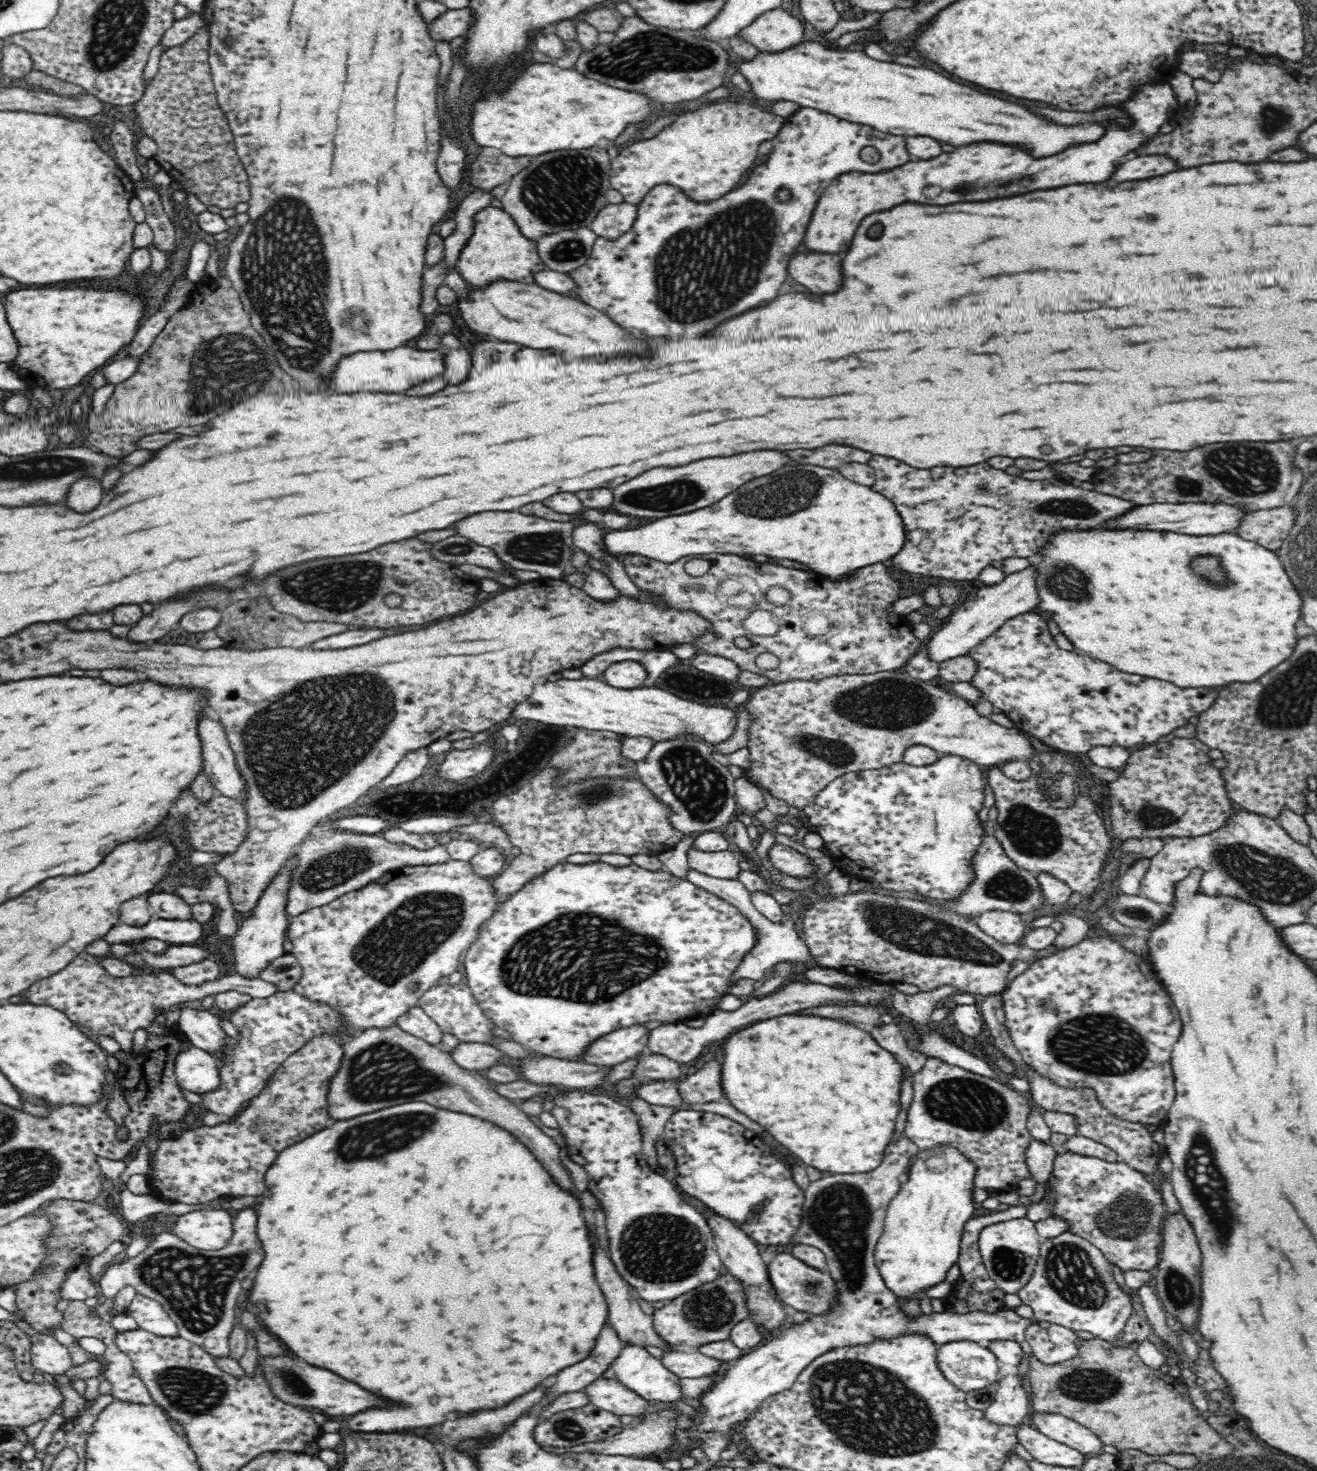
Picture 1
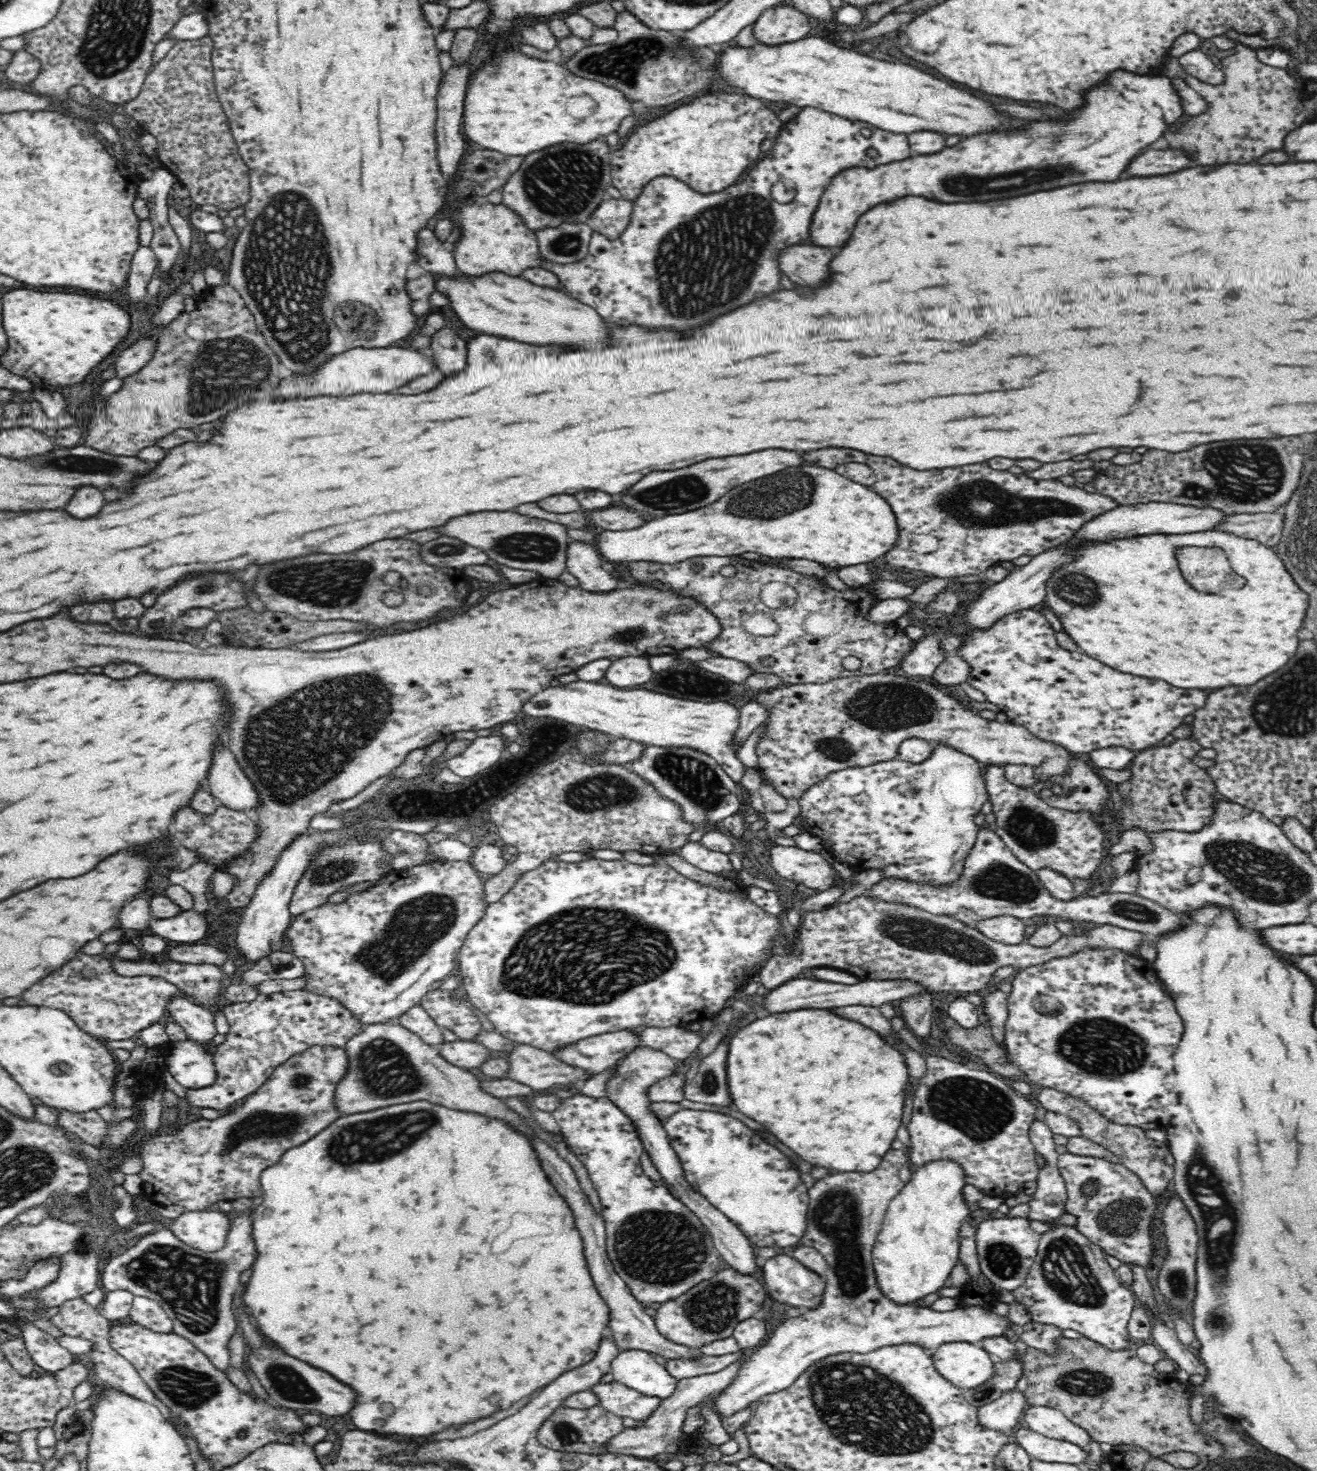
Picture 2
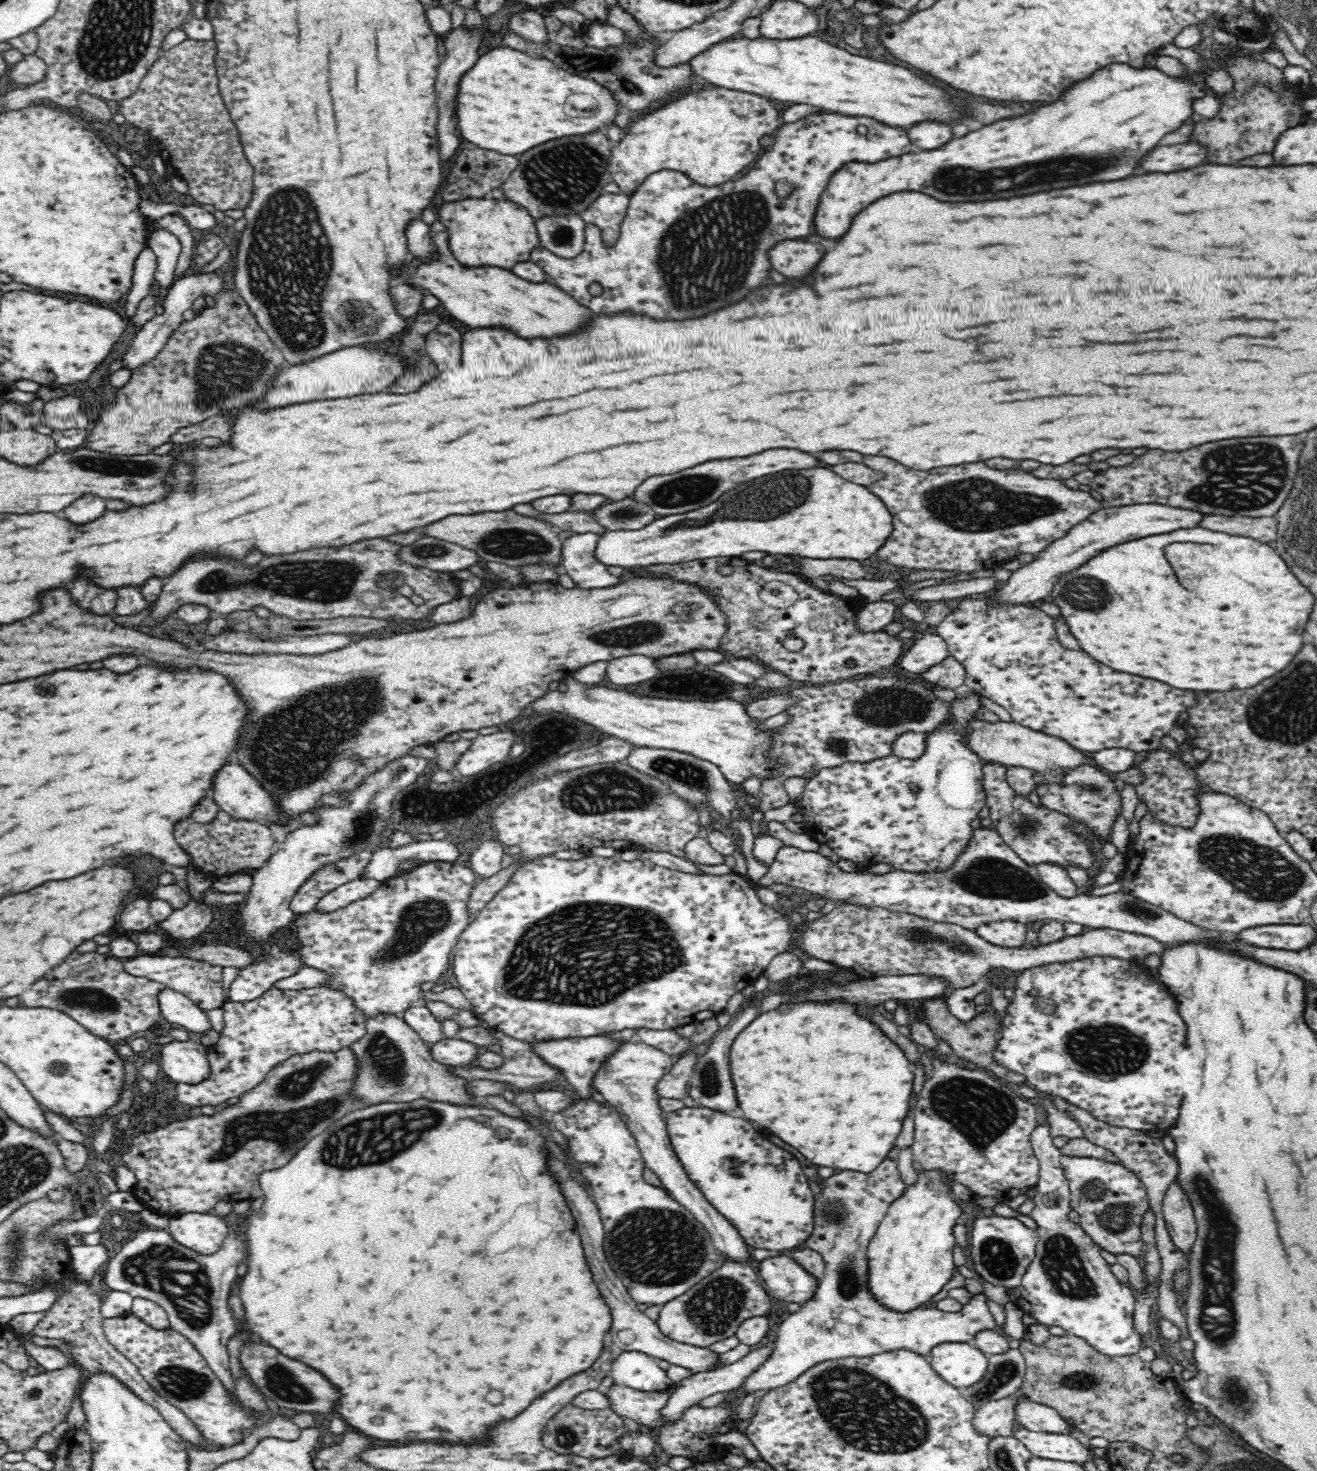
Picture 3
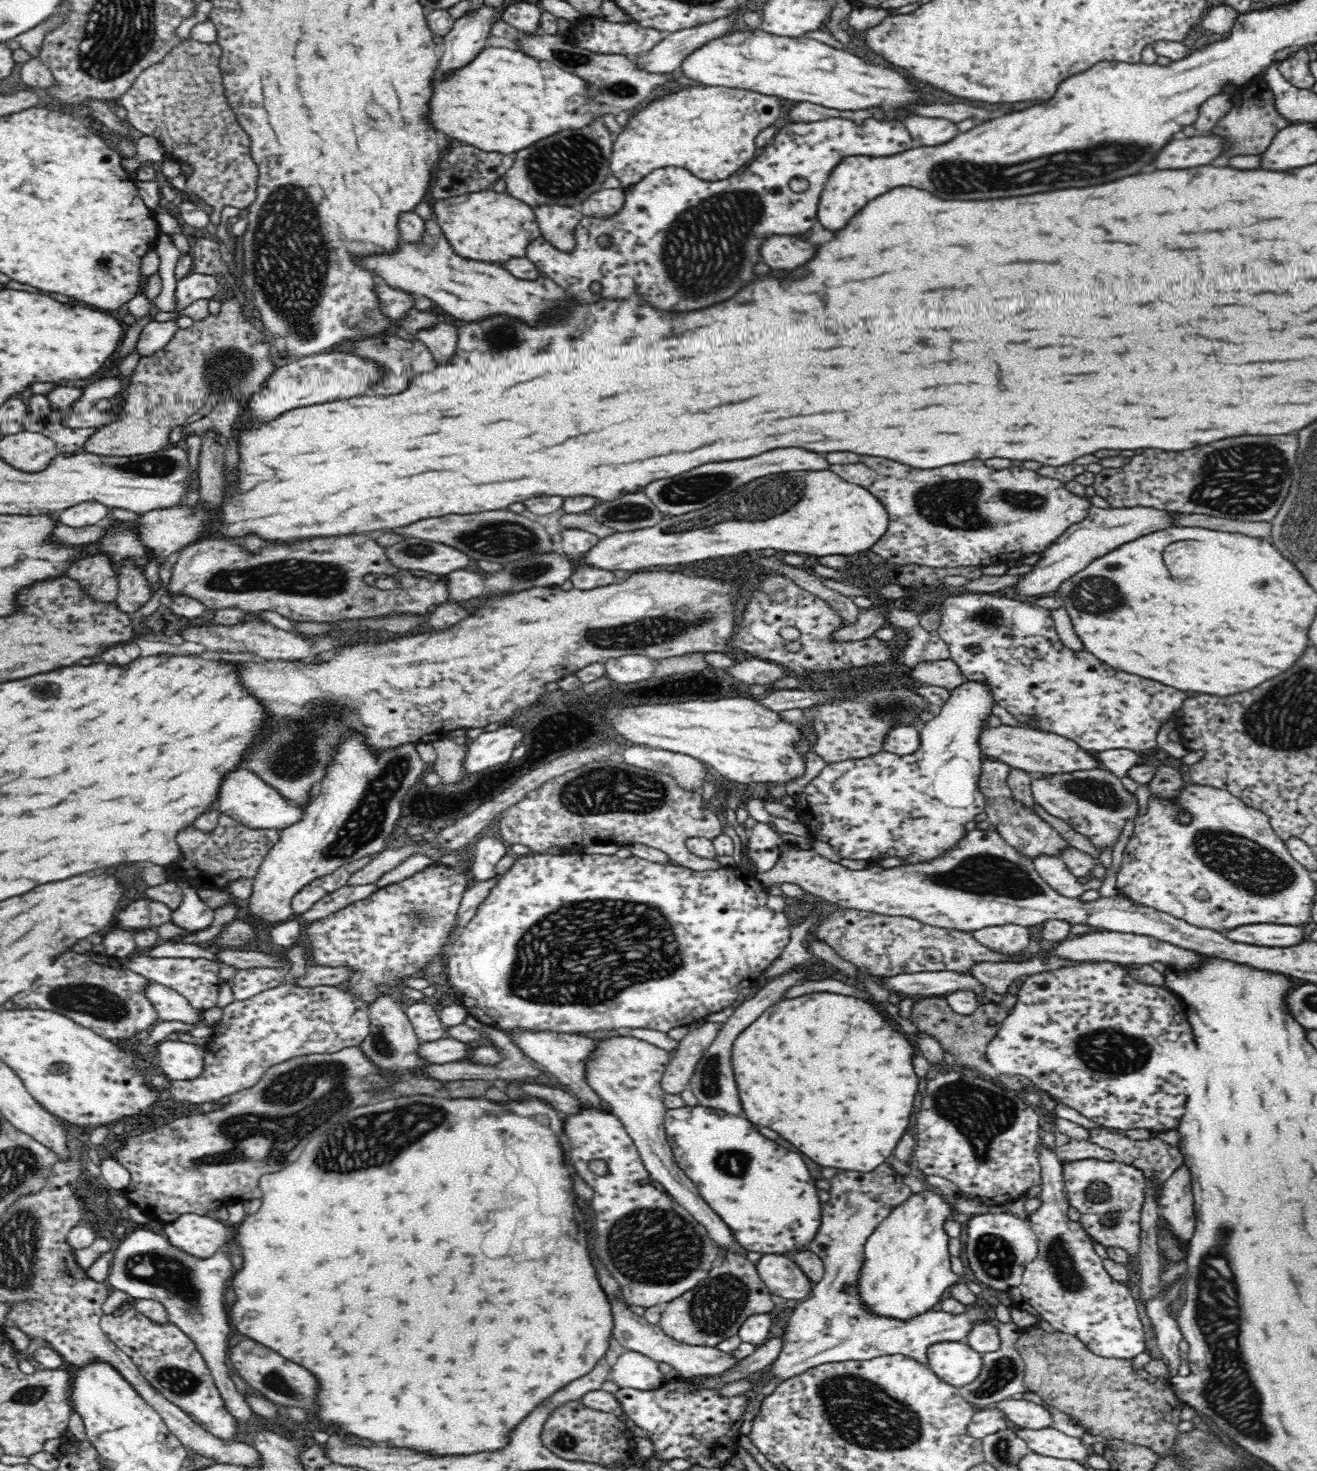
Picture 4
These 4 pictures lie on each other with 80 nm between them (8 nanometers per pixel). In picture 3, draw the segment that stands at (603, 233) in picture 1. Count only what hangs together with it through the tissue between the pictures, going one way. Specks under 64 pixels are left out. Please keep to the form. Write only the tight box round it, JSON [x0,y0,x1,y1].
[581,192,628,238]

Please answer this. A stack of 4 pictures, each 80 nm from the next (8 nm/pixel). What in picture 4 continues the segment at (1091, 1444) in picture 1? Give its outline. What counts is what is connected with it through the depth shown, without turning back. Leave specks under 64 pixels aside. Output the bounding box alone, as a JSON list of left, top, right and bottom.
[994,1399,1052,1430]

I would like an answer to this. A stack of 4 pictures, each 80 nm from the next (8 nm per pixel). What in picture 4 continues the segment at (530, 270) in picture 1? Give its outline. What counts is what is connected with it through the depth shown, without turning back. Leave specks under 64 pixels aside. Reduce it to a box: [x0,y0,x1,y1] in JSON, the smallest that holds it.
[431,187,541,264]

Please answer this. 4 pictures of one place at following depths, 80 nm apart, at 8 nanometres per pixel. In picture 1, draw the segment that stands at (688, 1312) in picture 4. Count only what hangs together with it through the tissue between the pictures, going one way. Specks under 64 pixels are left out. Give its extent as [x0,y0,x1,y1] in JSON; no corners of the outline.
[652,1274,750,1348]

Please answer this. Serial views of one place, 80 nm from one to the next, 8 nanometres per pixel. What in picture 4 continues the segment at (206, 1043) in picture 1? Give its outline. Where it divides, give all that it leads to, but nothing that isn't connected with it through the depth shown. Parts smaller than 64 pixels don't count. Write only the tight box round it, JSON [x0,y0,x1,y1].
[144,980,203,1024]

